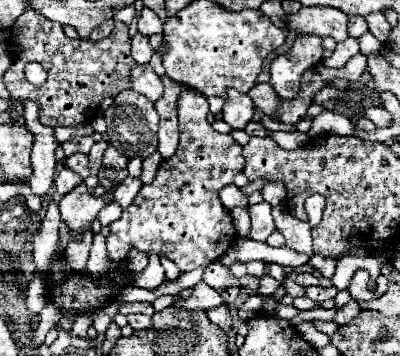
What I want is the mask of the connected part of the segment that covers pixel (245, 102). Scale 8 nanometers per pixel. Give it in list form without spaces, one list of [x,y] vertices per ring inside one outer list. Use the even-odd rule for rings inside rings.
[[[228,89],[228,97],[222,109],[222,119],[232,127],[232,129],[244,129],[246,123],[254,115],[254,105],[252,99],[246,93],[240,93],[236,89]]]

